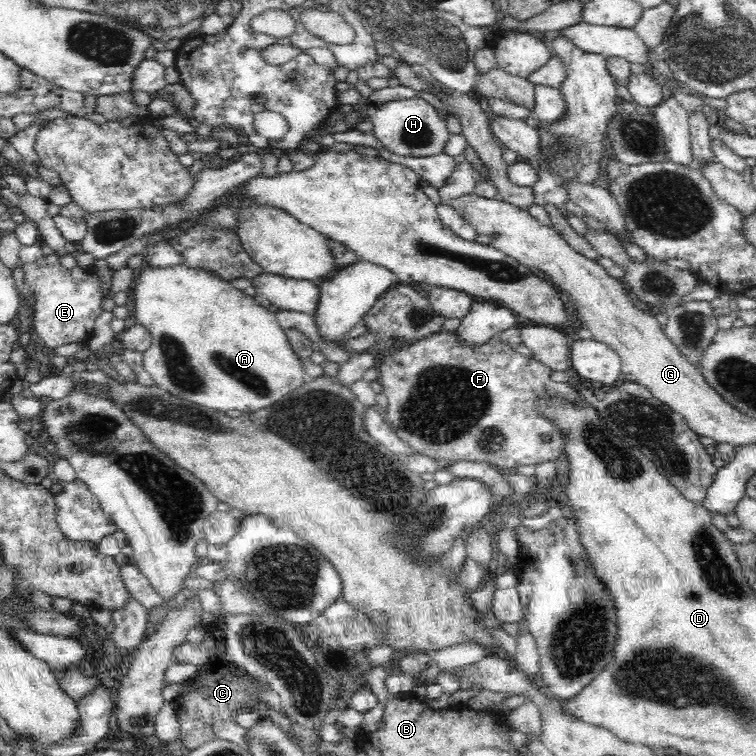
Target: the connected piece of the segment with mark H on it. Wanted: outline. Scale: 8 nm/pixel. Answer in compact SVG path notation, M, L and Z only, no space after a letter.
M421 97L390 100L384 104L379 104L371 111L371 121L373 124L372 134L375 135L378 142L383 148L400 156L423 157L442 153L450 136L446 121L440 118L440 111Z

